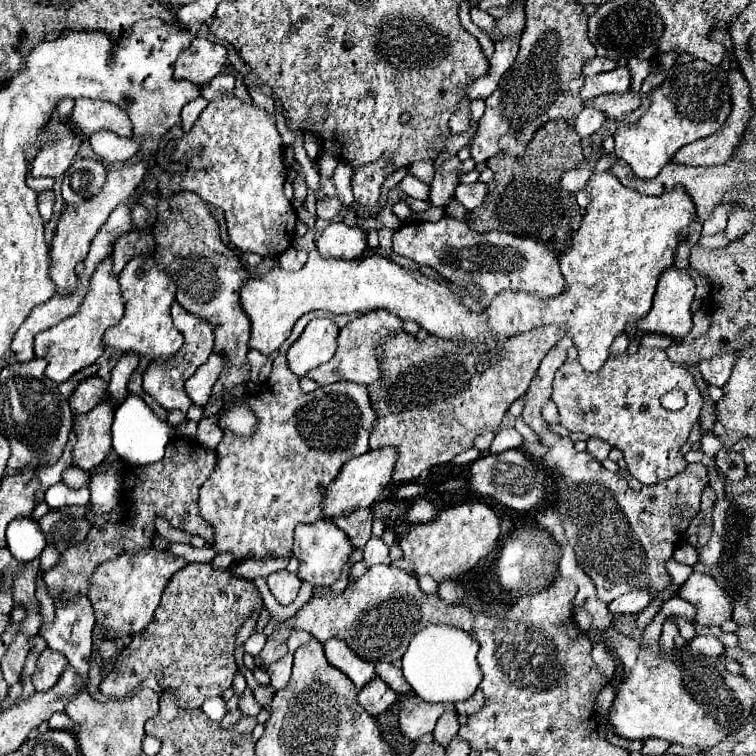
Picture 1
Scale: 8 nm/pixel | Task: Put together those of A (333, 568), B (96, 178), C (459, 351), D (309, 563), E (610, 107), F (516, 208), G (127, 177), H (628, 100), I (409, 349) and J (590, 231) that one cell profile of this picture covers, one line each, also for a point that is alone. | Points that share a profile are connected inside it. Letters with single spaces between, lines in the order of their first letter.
A D
B
C I
E H
F
G
J

